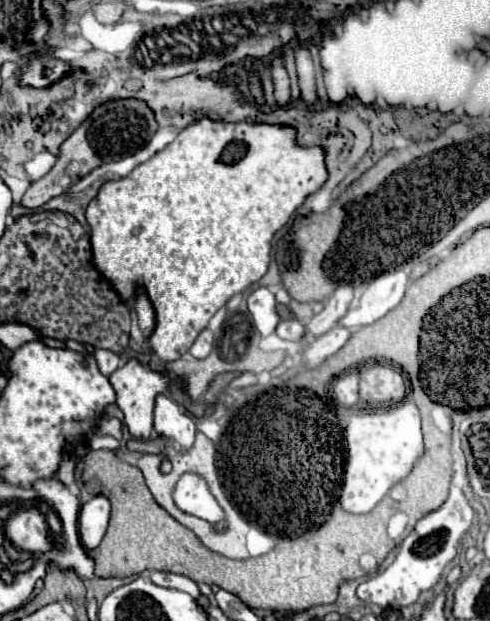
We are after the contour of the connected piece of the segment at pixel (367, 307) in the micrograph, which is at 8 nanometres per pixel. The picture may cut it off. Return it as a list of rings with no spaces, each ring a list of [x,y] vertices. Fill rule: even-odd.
[[[394,270],[394,272],[384,272],[376,276],[368,290],[362,296],[362,302],[356,310],[350,310],[340,324],[348,328],[358,328],[376,322],[384,314],[388,314],[392,308],[396,308],[408,288],[410,276],[404,270]]]

